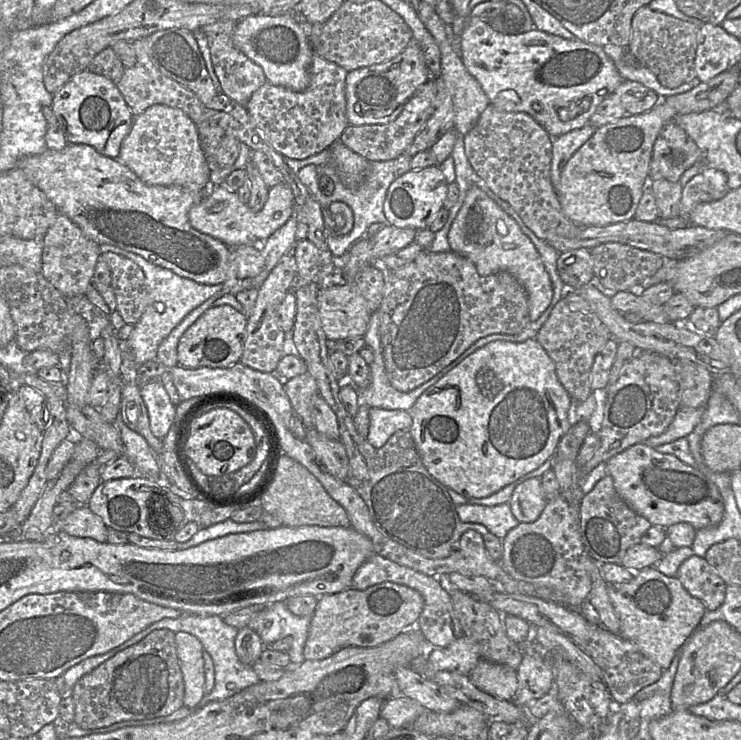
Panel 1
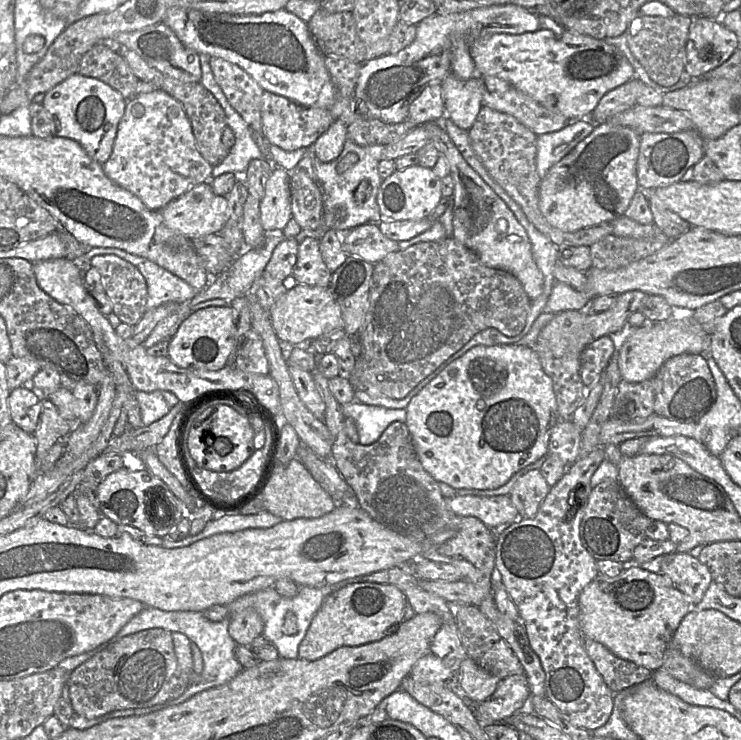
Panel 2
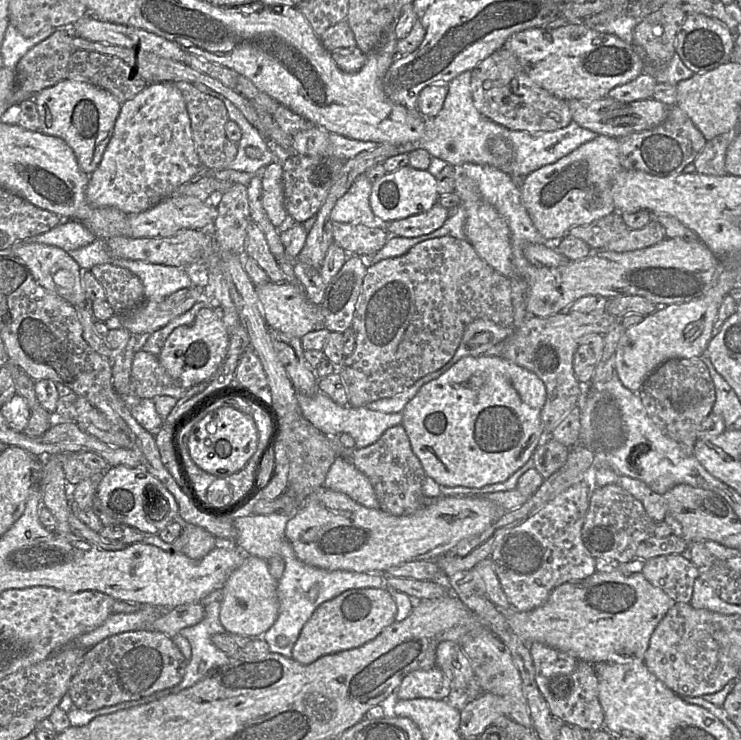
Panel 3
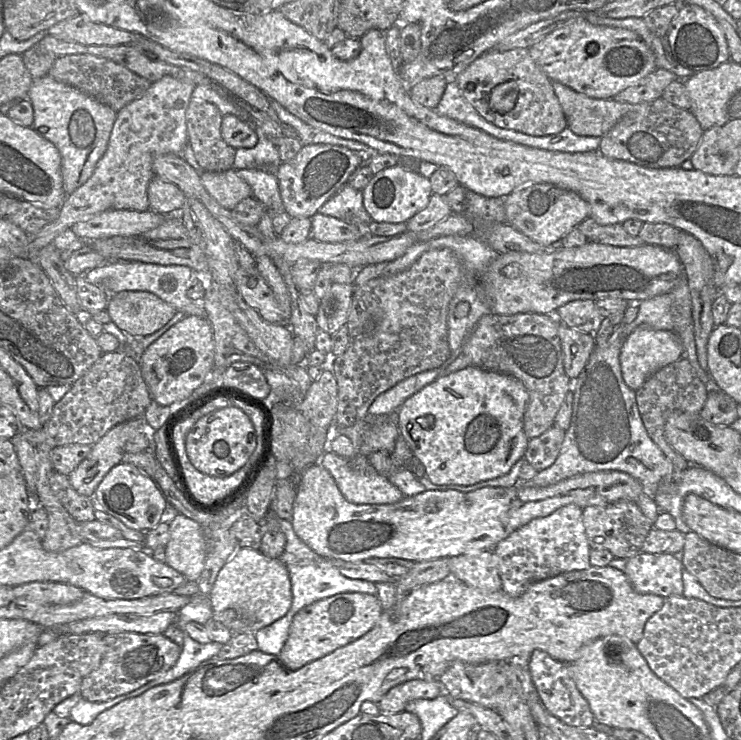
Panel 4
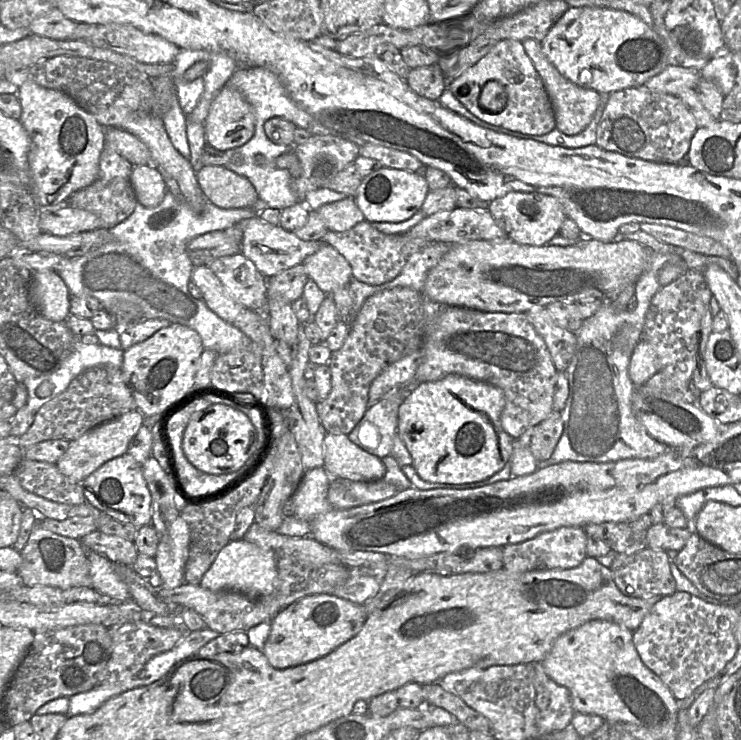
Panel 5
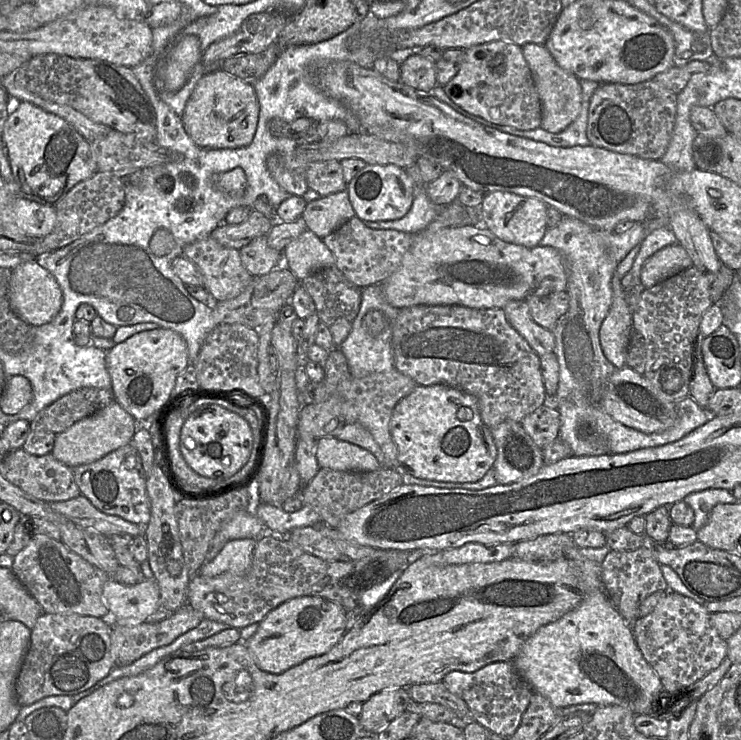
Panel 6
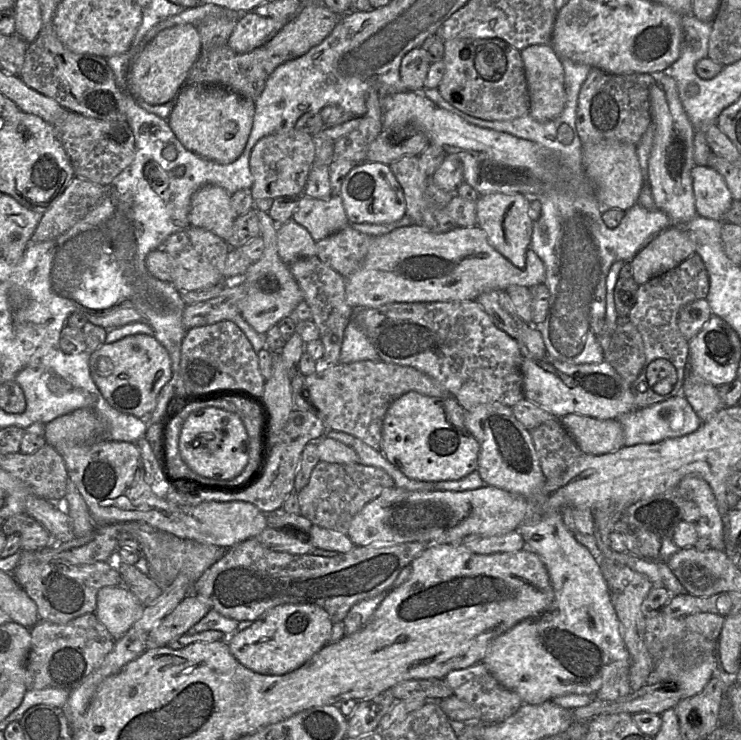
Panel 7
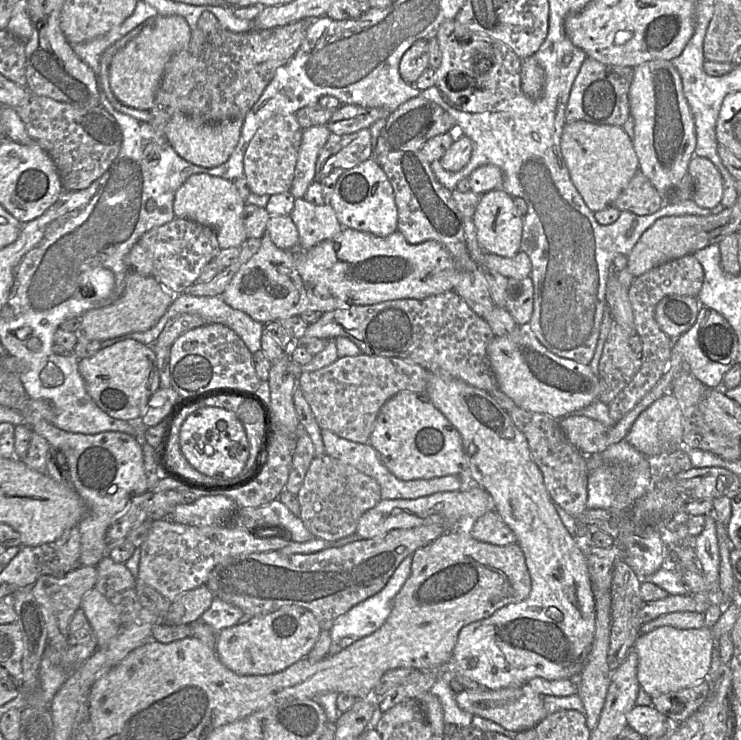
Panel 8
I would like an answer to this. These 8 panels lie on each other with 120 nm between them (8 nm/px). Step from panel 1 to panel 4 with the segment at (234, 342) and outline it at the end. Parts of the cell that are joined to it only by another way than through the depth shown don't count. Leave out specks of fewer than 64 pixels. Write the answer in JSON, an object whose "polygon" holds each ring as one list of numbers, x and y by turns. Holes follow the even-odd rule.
{"polygon":[[187,316,153,342,139,358,142,377,152,399,170,406,182,402,198,388,214,368,212,325,207,317]]}

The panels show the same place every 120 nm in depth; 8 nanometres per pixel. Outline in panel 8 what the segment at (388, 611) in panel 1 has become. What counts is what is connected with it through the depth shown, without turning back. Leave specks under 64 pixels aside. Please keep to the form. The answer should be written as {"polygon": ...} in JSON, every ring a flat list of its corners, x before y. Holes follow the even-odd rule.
{"polygon":[[285,606,274,612,254,616,244,624,224,628,218,632,215,650,219,660,238,675,271,675,281,672,307,657,321,633,319,623,312,612,299,606]]}

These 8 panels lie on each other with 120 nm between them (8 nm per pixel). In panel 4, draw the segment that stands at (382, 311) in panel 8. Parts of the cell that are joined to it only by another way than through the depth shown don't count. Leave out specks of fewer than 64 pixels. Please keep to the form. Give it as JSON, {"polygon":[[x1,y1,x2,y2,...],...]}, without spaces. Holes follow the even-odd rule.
{"polygon":[[491,313,478,321,460,350,470,360,469,366,511,376,524,385,529,394,523,416,528,439,540,436,554,425,556,414,571,389,571,379,564,371,559,325,555,315]]}

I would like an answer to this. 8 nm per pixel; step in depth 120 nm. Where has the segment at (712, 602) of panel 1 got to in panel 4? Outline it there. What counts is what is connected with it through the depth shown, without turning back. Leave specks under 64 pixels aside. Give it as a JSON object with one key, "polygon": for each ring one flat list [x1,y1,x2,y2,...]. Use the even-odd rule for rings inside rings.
{"polygon":[[640,552,627,559,623,570,632,588,640,594,654,594,663,598,683,596,682,561,672,554]]}

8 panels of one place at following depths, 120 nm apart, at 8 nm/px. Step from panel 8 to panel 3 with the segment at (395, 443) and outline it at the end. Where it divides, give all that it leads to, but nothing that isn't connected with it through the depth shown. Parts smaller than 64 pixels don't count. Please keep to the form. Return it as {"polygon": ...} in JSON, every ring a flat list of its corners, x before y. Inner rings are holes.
{"polygon":[[465,356,420,388,403,409,401,425,426,476,446,487,482,488,507,480,547,437,541,422,545,401,545,385,534,373,500,356]]}

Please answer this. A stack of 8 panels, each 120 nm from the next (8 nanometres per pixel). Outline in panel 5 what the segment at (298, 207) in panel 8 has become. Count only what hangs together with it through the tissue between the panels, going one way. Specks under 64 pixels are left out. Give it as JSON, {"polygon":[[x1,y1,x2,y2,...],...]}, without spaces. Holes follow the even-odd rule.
{"polygon":[[351,197,325,204,317,213,331,232,344,232,365,221,363,213]]}

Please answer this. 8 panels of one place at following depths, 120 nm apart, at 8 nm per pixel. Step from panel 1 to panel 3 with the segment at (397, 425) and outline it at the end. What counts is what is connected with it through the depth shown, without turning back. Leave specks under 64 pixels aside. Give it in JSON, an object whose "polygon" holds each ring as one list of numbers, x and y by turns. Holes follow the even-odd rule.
{"polygon":[[297,392,297,400,302,416,311,422,317,429,327,436,336,436,341,433,349,434,355,441,356,449,365,448,380,439,383,433,396,425,401,424,402,412,383,413,363,407,341,406,335,403,323,392,316,392,313,395,305,395]]}

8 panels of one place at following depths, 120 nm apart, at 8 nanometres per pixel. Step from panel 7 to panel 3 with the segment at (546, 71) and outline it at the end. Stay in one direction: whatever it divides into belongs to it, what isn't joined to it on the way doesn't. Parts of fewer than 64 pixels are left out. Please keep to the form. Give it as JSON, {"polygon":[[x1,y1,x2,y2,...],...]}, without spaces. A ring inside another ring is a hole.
{"polygon":[[605,97,595,101,571,99,568,101,572,121,591,130,597,135,620,138,632,133,652,129,661,124,667,117,669,106,653,98,630,103,619,102]]}

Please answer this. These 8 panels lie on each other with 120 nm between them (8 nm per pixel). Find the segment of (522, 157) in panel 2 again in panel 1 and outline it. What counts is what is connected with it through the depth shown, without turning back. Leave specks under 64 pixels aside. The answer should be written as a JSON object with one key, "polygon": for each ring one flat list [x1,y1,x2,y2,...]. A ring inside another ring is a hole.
{"polygon":[[492,104,486,107,476,125,464,136,465,153,474,171,496,195,511,205,525,225,543,241,573,238,582,229,564,214,551,183,552,139,529,114,501,111]]}

